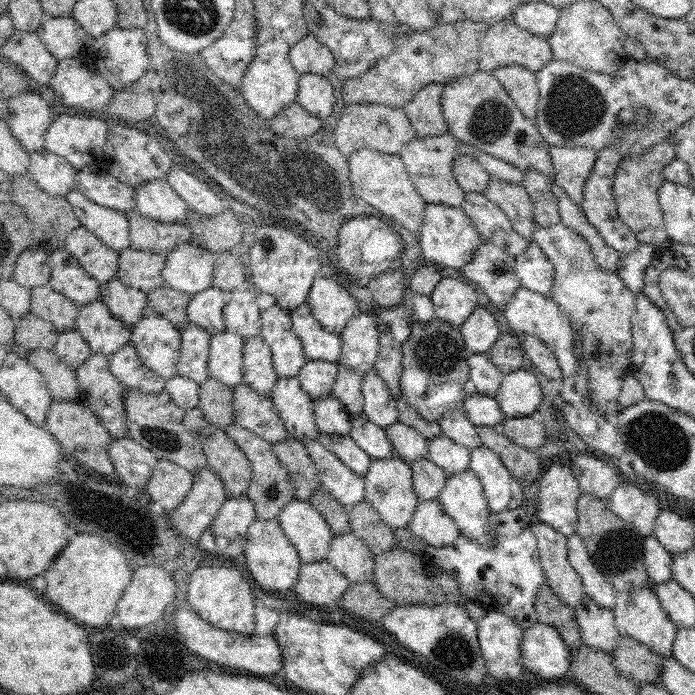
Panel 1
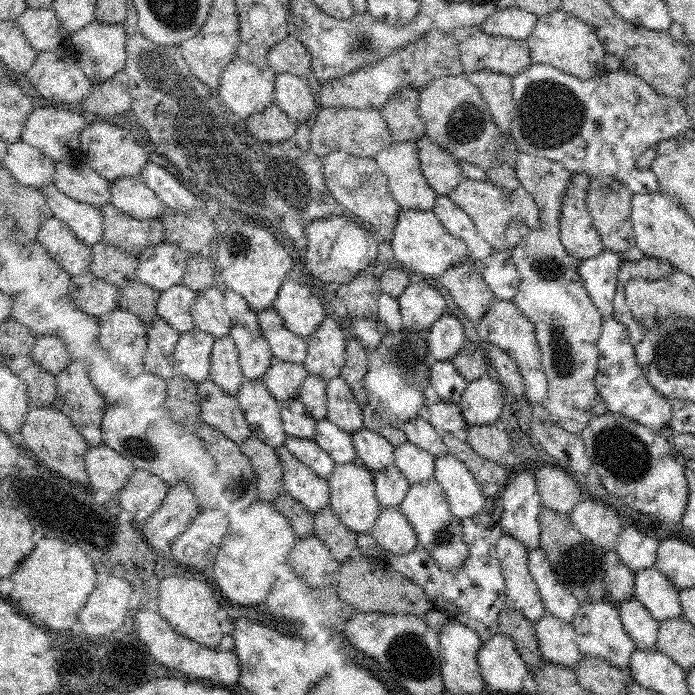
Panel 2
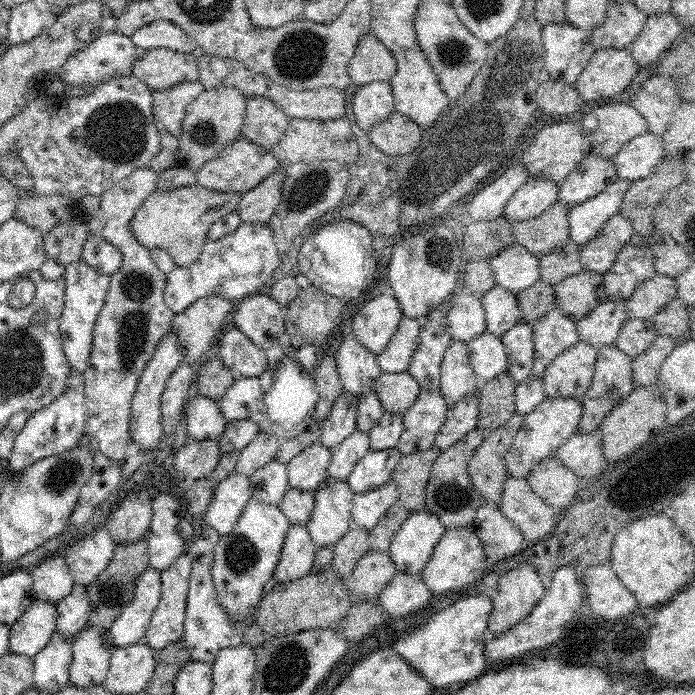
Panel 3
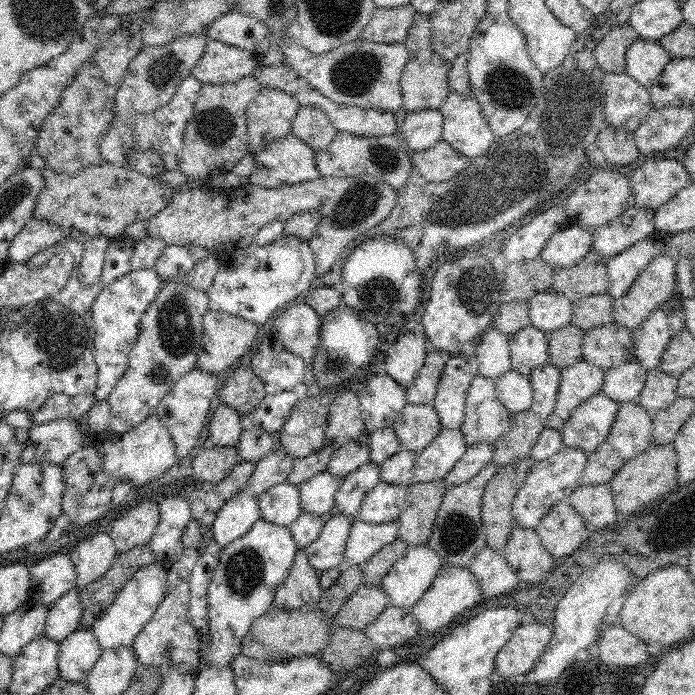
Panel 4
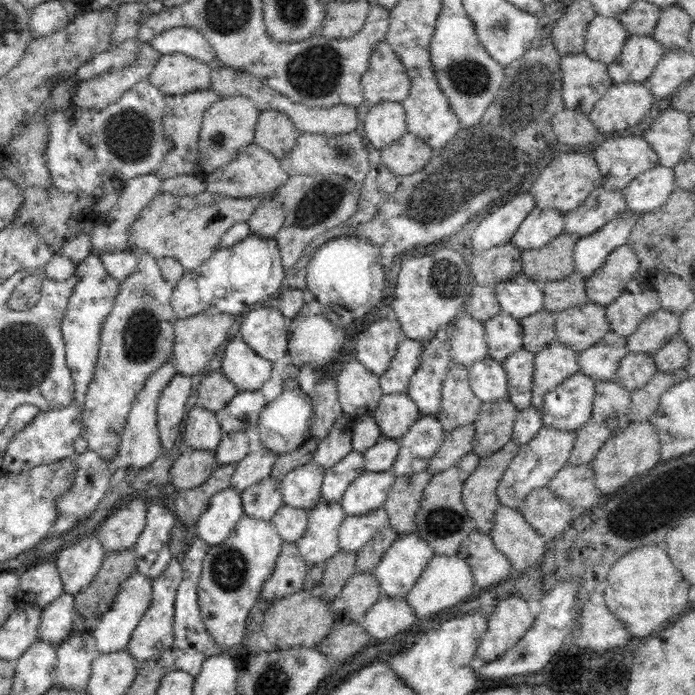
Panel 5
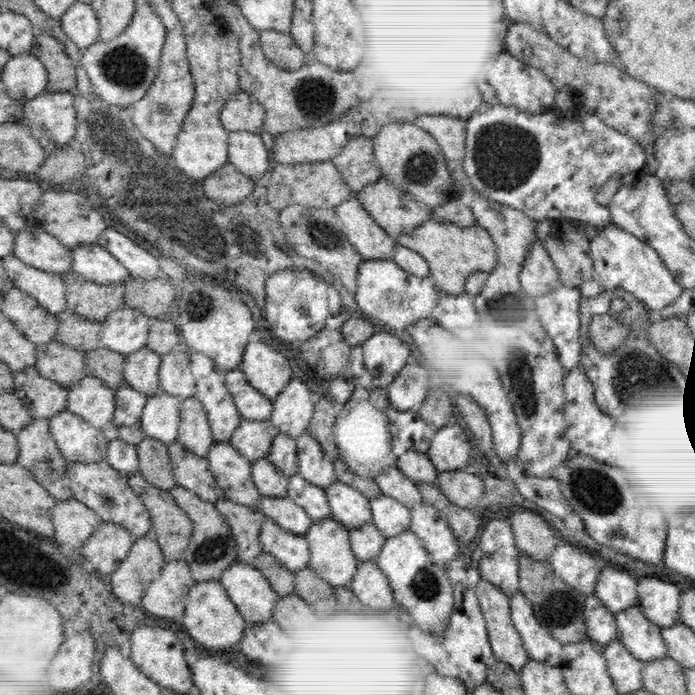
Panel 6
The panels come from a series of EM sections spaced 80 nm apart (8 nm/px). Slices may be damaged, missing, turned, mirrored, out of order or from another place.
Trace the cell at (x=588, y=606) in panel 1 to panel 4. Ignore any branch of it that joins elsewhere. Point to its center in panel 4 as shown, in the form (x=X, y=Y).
(x=109, y=674)

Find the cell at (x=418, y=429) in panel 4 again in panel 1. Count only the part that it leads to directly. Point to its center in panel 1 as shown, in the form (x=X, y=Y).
(x=317, y=377)

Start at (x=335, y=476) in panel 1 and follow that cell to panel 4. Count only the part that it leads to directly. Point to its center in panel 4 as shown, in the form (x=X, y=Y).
(x=362, y=541)

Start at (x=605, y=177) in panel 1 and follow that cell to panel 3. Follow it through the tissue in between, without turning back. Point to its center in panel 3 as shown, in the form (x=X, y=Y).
(x=105, y=259)

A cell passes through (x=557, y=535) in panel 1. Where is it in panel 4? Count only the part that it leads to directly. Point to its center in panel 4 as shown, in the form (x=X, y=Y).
(x=165, y=640)

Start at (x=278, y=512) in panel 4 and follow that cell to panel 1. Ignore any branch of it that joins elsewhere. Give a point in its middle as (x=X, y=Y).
(x=453, y=458)

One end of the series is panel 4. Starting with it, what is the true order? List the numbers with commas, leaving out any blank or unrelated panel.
4, 5, 3, 6, 2, 1

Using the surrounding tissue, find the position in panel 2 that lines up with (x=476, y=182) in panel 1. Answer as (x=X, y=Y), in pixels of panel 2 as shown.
(x=451, y=188)

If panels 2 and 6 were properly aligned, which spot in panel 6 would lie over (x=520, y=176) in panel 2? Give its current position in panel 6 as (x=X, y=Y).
(x=479, y=220)

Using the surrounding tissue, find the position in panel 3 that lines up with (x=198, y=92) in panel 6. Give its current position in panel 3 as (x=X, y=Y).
(x=413, y=37)

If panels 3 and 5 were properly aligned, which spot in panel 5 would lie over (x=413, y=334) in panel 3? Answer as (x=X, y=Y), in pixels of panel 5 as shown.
(x=413, y=355)

